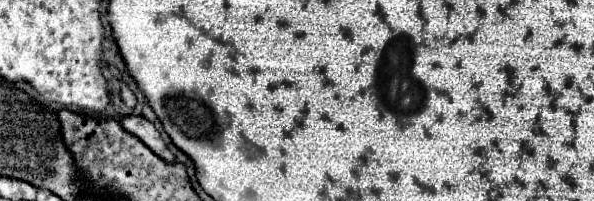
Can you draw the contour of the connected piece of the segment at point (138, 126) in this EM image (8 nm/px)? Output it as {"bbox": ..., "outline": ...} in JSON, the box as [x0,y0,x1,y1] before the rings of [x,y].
{"bbox":[121,114,175,162],"outline":[[[131,114],[131,116],[121,118],[121,126],[123,126],[127,132],[131,132],[133,136],[137,136],[141,142],[145,142],[145,144],[149,146],[149,150],[155,152],[159,158],[163,158],[163,160],[167,160],[167,162],[173,162],[173,160],[175,160],[175,156],[173,156],[173,154],[169,152],[169,148],[165,146],[161,134],[157,132],[157,128],[155,128],[149,120]]]}

